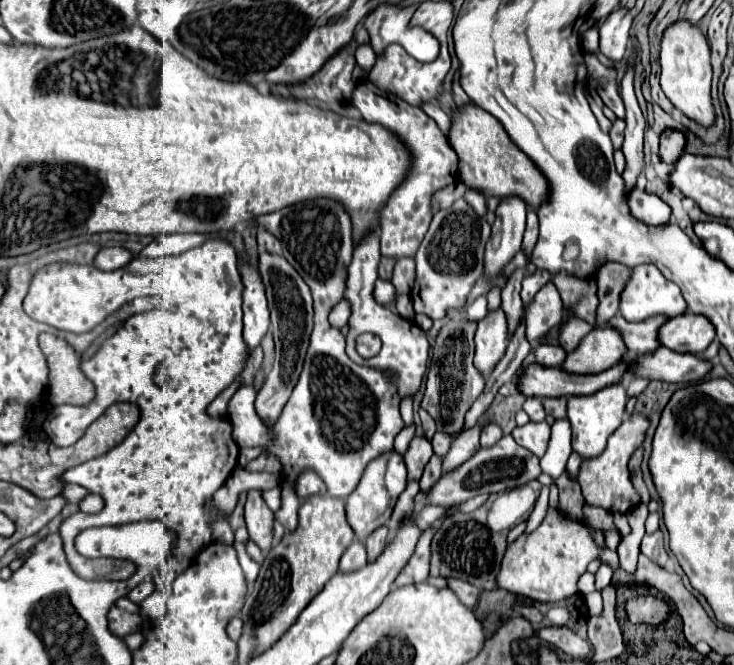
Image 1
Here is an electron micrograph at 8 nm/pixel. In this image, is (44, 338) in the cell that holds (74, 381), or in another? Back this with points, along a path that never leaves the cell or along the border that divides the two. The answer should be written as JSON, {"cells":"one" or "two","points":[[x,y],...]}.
{"cells":"one","points":[[64,357]]}

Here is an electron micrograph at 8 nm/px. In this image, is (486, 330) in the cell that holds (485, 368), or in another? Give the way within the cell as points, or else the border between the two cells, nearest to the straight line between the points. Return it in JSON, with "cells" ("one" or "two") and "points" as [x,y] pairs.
{"cells":"one","points":[[487,349]]}

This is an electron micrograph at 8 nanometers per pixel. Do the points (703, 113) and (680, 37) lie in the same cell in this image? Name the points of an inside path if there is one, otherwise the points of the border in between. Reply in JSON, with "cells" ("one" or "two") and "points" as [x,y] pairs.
{"cells":"one","points":[[704,112],[696,78]]}

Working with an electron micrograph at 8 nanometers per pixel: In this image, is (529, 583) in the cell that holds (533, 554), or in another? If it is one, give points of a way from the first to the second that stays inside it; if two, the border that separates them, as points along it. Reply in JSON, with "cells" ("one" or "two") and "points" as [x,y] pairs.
{"cells":"one","points":[[535,569]]}

